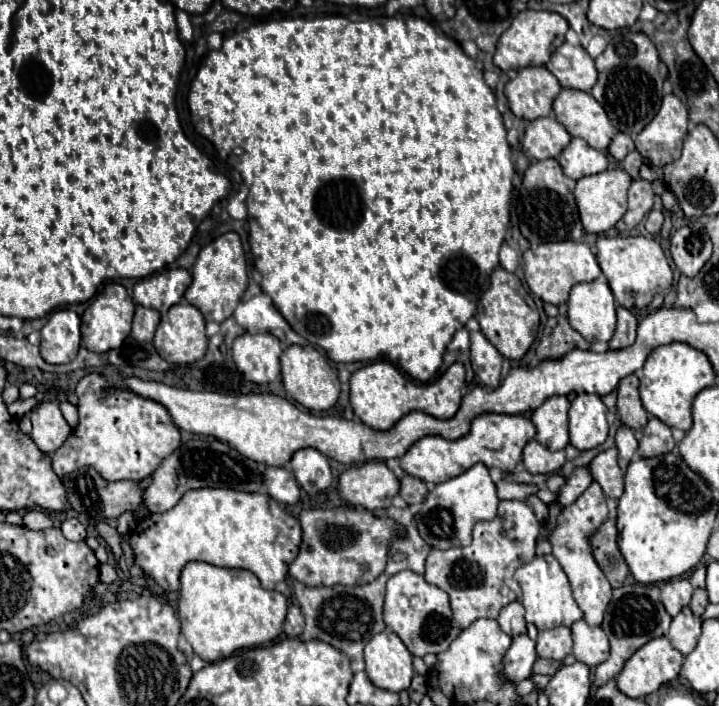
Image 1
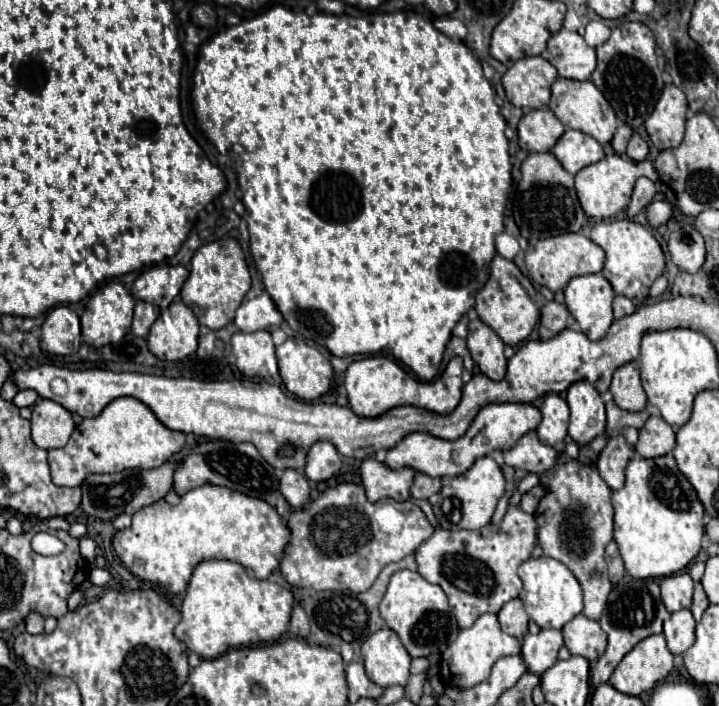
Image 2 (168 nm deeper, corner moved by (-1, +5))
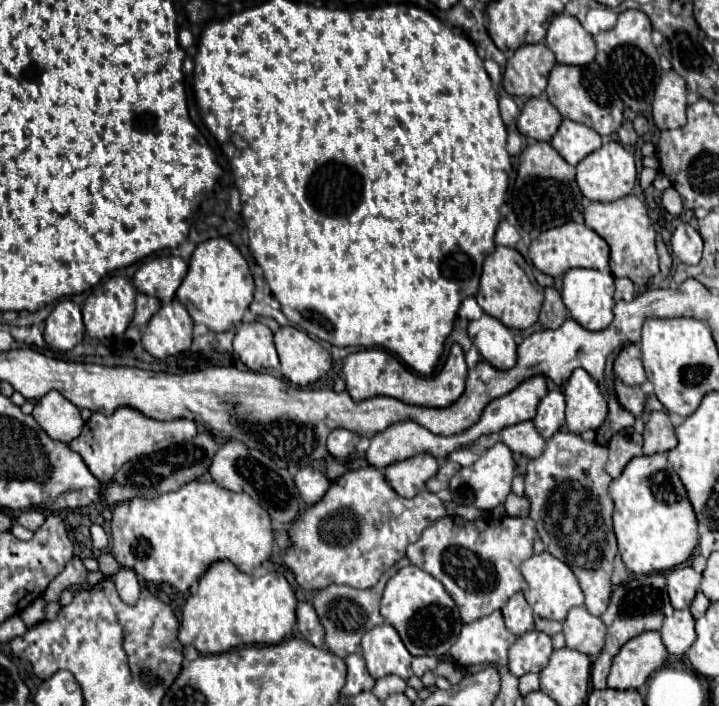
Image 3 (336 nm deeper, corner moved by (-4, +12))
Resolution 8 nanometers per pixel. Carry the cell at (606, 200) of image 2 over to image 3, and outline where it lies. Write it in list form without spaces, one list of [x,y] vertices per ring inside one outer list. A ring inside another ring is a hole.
[[[606,142],[602,148],[588,154],[578,166],[576,166],[576,182],[582,190],[582,194],[592,202],[614,202],[628,194],[632,194],[632,188],[636,184],[636,160],[634,156],[624,150],[620,142]]]

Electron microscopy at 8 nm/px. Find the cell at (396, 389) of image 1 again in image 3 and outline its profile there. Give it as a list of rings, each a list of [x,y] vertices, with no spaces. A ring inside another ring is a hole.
[[[458,344],[452,346],[446,366],[436,376],[428,376],[428,378],[410,372],[402,362],[398,362],[390,352],[386,352],[382,348],[368,348],[368,350],[354,352],[344,360],[344,366],[342,366],[348,394],[356,402],[368,400],[372,396],[390,396],[390,398],[398,398],[406,404],[430,406],[430,408],[450,406],[462,396],[464,384],[466,384],[466,370],[468,368],[464,362],[464,352]]]

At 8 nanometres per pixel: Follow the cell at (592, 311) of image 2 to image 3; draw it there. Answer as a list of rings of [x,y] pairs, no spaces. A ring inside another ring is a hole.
[[[572,268],[564,274],[562,300],[570,312],[570,316],[586,330],[604,330],[612,324],[612,308],[614,308],[614,276],[610,272],[600,272],[592,268]]]

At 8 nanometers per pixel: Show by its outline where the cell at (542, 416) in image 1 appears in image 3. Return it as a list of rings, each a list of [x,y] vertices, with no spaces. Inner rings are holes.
[[[550,390],[544,400],[538,404],[538,414],[534,418],[534,426],[542,438],[554,436],[564,426],[564,408],[566,400],[560,390]]]

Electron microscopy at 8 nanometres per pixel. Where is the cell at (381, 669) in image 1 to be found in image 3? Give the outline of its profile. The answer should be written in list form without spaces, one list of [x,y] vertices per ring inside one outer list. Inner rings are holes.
[[[388,622],[364,634],[362,656],[370,676],[374,678],[396,674],[402,680],[408,680],[412,676],[412,654],[402,644],[396,628],[392,628]]]

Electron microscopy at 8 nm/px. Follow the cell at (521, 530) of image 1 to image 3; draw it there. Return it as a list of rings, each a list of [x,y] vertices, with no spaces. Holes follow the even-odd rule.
[[[442,516],[434,524],[430,524],[422,536],[408,546],[406,556],[414,566],[420,570],[432,574],[438,578],[446,592],[452,596],[460,610],[460,618],[464,624],[470,624],[482,616],[492,614],[494,610],[500,610],[508,598],[524,588],[524,576],[520,572],[520,564],[532,556],[532,542],[536,536],[536,526],[530,516],[518,518],[518,516],[504,516],[500,520],[480,520],[480,522],[468,522],[462,516]]]

